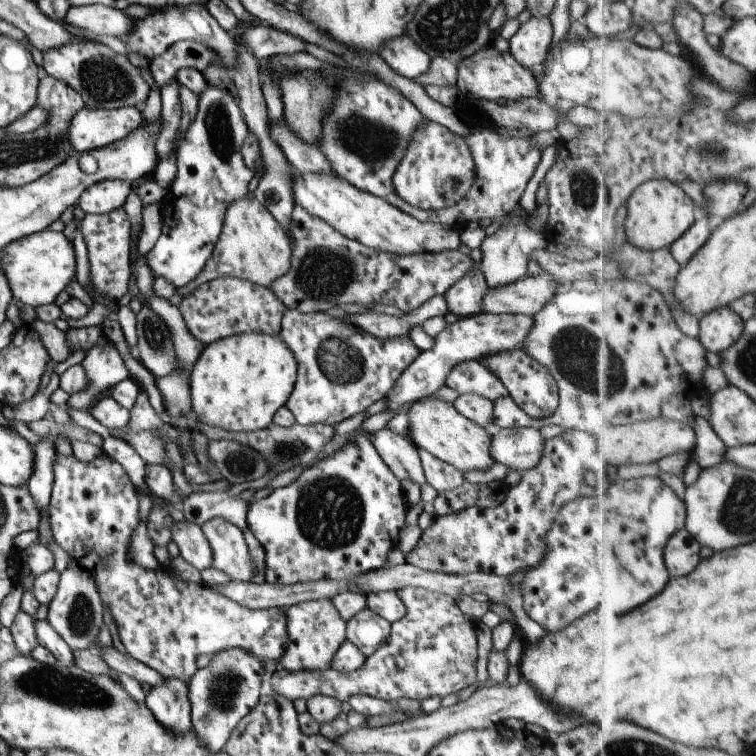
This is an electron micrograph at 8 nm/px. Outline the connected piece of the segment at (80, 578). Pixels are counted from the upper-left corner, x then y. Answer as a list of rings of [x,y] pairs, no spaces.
[[[74,558],[61,573],[61,578],[52,601],[44,609],[44,617],[55,632],[68,644],[71,650],[90,649],[96,644],[102,617],[103,603],[99,596],[93,576],[83,572]]]

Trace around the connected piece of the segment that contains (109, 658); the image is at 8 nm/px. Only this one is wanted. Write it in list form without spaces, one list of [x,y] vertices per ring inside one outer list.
[[[113,645],[100,649],[100,657],[110,669],[116,670],[117,673],[122,672],[134,677],[140,684],[147,682],[151,687],[156,687],[163,682],[163,677],[156,670],[127,657],[120,650],[116,650]]]

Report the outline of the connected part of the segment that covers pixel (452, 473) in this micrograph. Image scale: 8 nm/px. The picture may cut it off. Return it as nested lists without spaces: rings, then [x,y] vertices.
[[[418,449],[417,452],[427,484],[430,484],[438,493],[455,490],[465,482],[464,474],[456,470],[454,466],[435,458],[426,450]]]

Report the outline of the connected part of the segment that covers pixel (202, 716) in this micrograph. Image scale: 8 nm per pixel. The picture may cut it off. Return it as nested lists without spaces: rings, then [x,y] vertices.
[[[239,647],[222,650],[210,657],[210,664],[197,669],[188,682],[188,699],[191,703],[191,726],[199,742],[215,754],[223,751],[238,722],[258,705],[265,669],[250,652]]]

